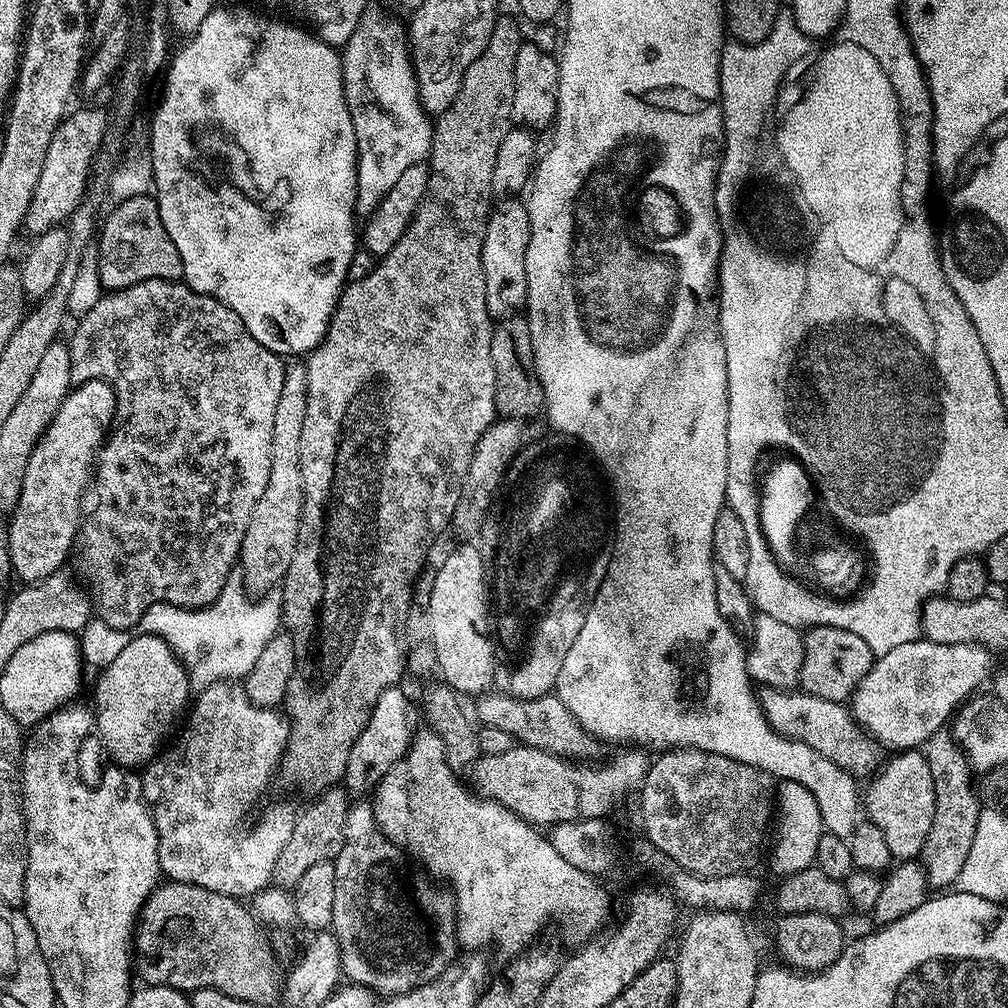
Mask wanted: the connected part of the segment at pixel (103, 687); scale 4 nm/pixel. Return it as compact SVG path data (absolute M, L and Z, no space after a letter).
M139 635L125 643L114 662L99 669L100 677L96 680L94 732L97 737L100 735L112 759L109 761L125 770L135 769L135 764L147 765L161 751L163 740L173 735L172 727L181 723L190 708L188 672L180 665L180 659L160 636Z

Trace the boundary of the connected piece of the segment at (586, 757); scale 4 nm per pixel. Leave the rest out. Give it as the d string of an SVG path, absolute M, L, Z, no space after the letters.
M484 694L475 701L476 716L486 728L506 730L526 748L537 748L549 752L552 756L560 756L573 762L596 762L601 759L605 745L596 737L591 736L583 726L576 721L574 714L566 710L559 696L549 694L533 700L519 700L503 694Z

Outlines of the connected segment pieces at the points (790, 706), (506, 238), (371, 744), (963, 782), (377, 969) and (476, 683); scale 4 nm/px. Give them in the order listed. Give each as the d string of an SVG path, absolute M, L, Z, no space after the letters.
M765 687L759 689L758 699L768 725L785 740L794 740L797 744L810 746L810 750L818 750L818 754L830 758L830 762L852 776L875 777L882 764L881 745L861 728L847 703L811 696L803 690L778 692L775 688Z
M512 198L501 204L504 205L501 208L499 205L489 215L486 238L482 242L482 274L486 274L486 310L496 322L523 313L527 309L526 250L532 233L527 203Z
M400 686L387 688L380 695L362 734L358 734L358 742L354 742L350 750L342 784L353 797L364 798L367 792L368 795L375 793L380 779L407 754L408 747L417 735L418 708L412 705L410 697L404 696L402 689Z
M951 731L936 732L924 743L922 751L934 778L934 823L930 826L930 834L926 834L926 846L918 859L926 870L929 889L948 890L957 883L969 857L982 805L972 785L974 769L968 753L960 747Z
M353 803L346 814L342 850L333 863L334 918L330 932L336 935L343 975L380 998L401 996L434 982L458 956L456 897L428 878L384 880L384 864L396 868L403 860L405 853L376 827L371 803Z
M464 542L457 552L445 558L441 568L435 569L434 590L430 594L430 634L439 675L444 675L443 683L457 694L476 698L491 689L488 687L492 684L496 660L492 657L493 641L490 636L488 641L484 633L484 619L490 616L486 560L481 549L472 544L475 543Z

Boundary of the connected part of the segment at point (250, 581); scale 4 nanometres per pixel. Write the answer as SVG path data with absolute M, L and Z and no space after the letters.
M292 362L285 367L282 395L278 398L278 410L274 410L274 434L270 438L270 478L254 514L250 514L250 526L240 543L239 571L244 590L249 596L259 598L269 595L272 587L279 585L294 562L298 550L300 515L304 509L302 486L302 422L306 422L306 367Z

